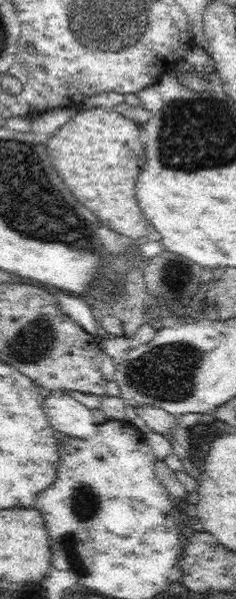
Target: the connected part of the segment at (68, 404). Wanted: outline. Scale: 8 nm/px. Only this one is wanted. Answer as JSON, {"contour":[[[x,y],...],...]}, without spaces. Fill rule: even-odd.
{"contour":[[[63,390],[49,391],[49,396],[45,396],[45,412],[57,432],[75,438],[95,438],[89,436],[93,426],[91,409],[63,393]]]}

